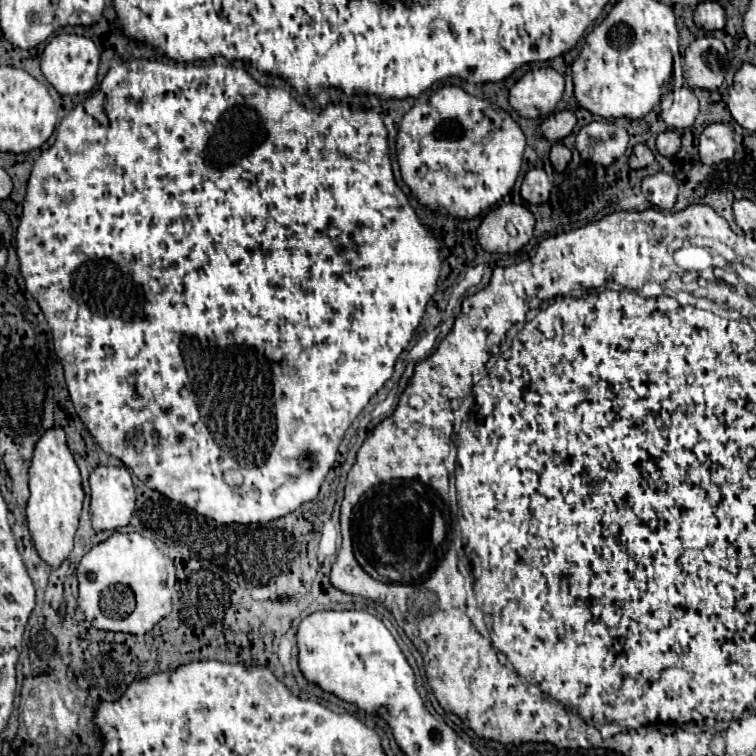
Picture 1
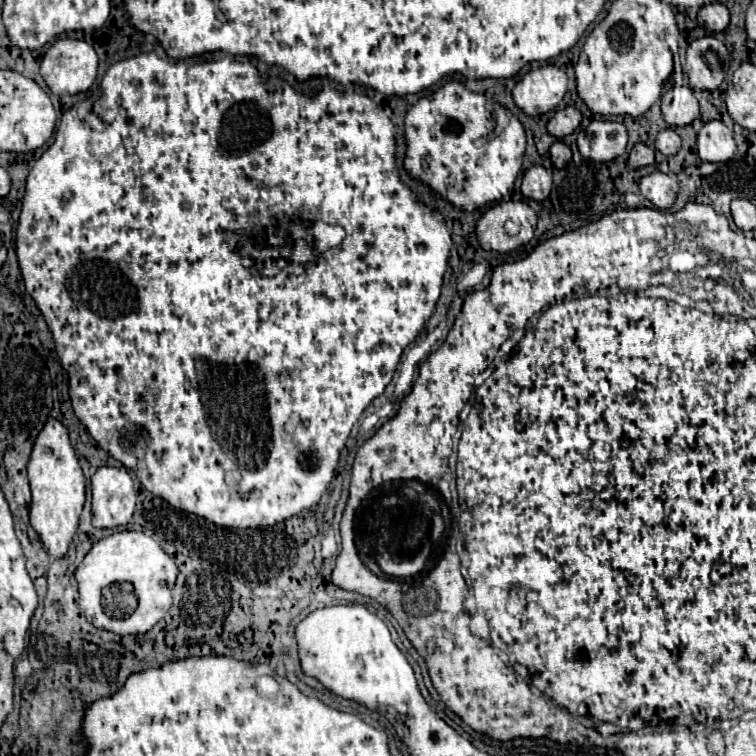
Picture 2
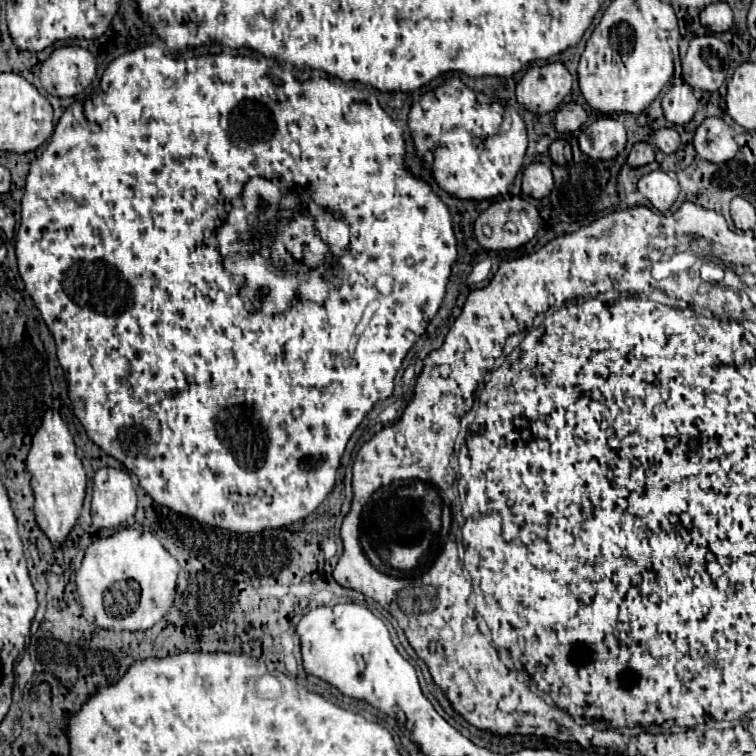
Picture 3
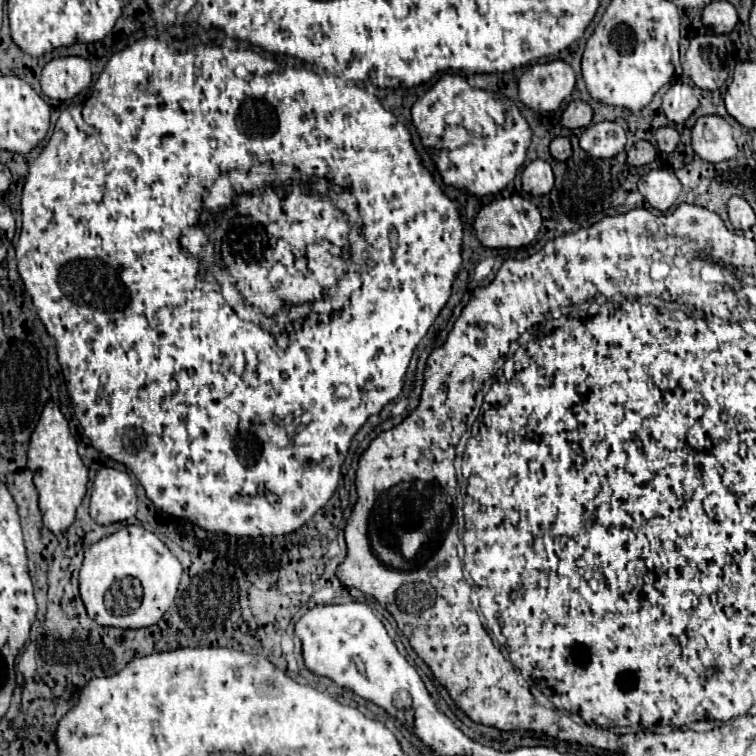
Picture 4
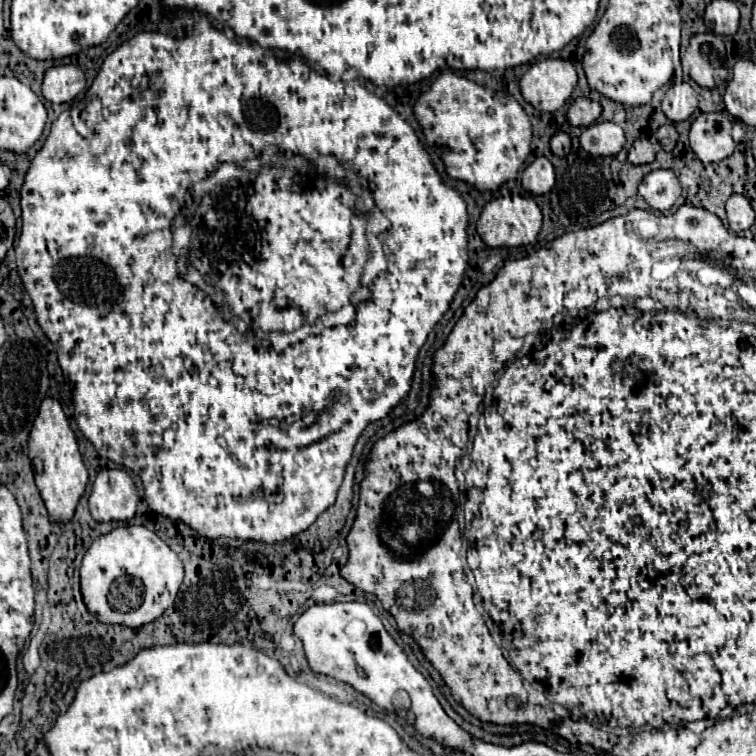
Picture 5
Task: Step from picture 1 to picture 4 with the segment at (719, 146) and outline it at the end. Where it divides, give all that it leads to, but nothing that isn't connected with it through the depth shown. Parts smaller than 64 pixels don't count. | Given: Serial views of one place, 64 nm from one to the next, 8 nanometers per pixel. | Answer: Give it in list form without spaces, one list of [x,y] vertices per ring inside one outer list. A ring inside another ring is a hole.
[[[702,116],[692,128],[692,148],[706,162],[724,162],[736,156],[732,126],[722,116]]]

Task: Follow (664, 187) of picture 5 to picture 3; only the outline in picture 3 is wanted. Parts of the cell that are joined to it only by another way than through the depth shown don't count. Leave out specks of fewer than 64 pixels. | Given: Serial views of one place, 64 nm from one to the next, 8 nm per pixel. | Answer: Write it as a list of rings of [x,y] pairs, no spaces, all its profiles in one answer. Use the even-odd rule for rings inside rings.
[[[654,170],[650,174],[644,174],[638,180],[638,190],[640,190],[640,194],[644,194],[652,202],[652,206],[656,210],[666,212],[674,204],[680,191],[680,185],[672,174],[662,172],[662,170]]]

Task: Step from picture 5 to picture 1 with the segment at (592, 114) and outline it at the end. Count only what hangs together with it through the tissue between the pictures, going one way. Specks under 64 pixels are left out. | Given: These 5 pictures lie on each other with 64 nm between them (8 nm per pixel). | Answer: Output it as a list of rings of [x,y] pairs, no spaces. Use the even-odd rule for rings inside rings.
[[[562,110],[562,112],[554,112],[550,114],[542,124],[540,130],[544,134],[546,140],[550,142],[558,142],[564,136],[568,136],[576,126],[576,116],[572,110]]]

